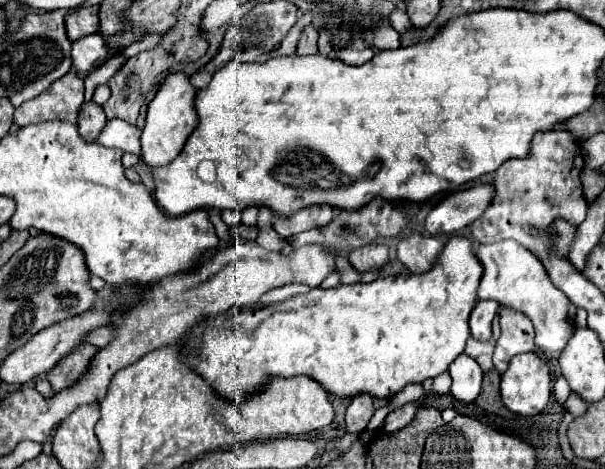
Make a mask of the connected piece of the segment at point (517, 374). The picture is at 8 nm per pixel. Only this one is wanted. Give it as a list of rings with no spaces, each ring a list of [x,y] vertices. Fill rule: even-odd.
[[[535,353],[515,355],[509,363],[509,369],[501,375],[501,399],[505,407],[513,413],[529,417],[541,413],[549,397],[551,397],[551,375],[549,375],[547,361]]]

